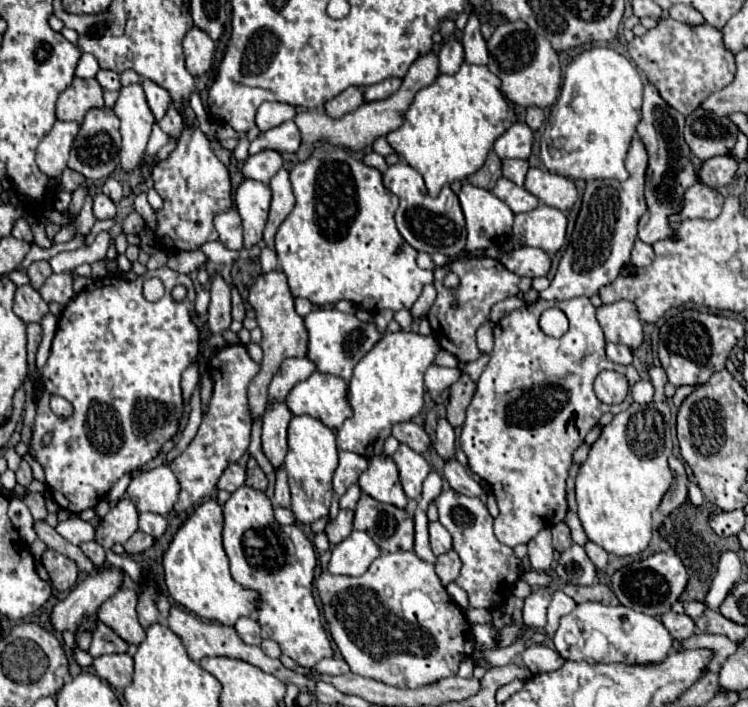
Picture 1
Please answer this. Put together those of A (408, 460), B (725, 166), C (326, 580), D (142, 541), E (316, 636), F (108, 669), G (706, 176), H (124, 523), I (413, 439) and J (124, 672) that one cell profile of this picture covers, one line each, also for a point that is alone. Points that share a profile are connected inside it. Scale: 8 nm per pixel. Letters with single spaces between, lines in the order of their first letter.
A
B G
C
D
E
F J
H
I

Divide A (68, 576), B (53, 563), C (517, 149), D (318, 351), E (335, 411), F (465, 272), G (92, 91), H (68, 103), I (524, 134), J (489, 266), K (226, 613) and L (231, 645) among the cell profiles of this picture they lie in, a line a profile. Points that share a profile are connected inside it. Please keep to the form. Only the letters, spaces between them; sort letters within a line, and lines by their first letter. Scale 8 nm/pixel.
A B
C I
D
E
F J
G H
K
L

